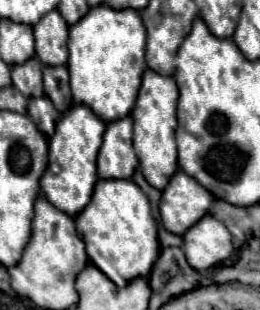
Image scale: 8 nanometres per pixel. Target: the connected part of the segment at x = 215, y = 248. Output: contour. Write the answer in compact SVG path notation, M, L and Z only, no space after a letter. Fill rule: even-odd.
M212 214L204 216L182 238L182 250L194 270L208 270L232 254L232 234Z

